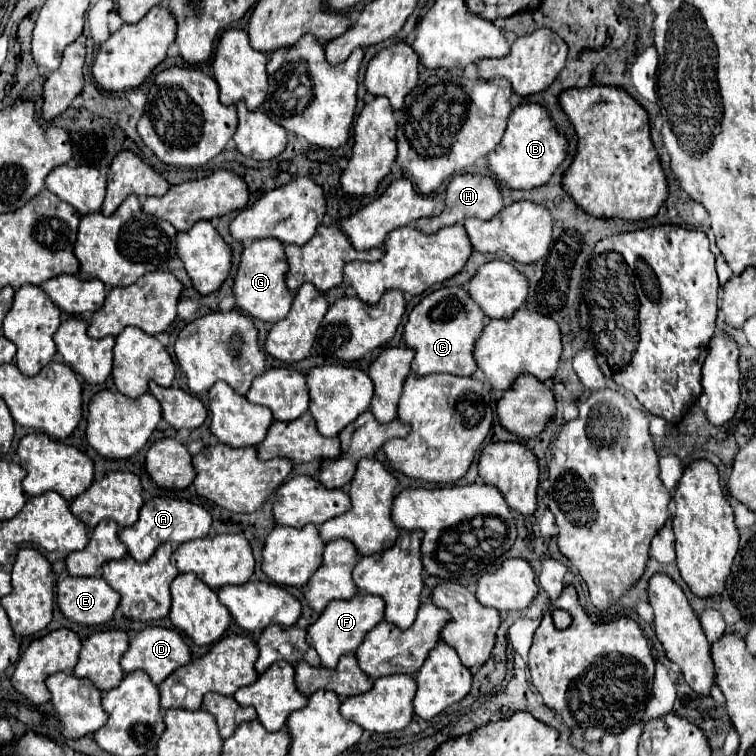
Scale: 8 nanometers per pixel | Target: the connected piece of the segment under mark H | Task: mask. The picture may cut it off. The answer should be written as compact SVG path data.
M464 173L464 175L456 175L446 189L446 209L430 219L418 219L416 221L416 229L422 233L436 233L442 227L454 225L464 221L466 217L478 217L478 219L492 219L500 209L504 207L504 197L502 191L496 183L496 179L480 175L480 173Z

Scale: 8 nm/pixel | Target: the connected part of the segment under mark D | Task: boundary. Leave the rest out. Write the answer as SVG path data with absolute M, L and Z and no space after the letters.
M146 627L142 629L132 641L128 651L122 657L122 669L124 673L132 673L136 669L144 669L150 679L160 685L168 675L172 675L178 667L186 665L190 661L190 647L186 645L184 637L176 629L166 629L166 627Z

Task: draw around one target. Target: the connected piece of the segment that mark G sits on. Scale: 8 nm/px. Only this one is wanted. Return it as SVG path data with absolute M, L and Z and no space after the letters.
M270 237L270 239L256 239L246 243L242 261L238 267L238 275L234 281L234 295L238 309L254 319L276 323L284 319L292 307L292 291L286 285L286 273L288 273L288 261L284 253L284 243Z

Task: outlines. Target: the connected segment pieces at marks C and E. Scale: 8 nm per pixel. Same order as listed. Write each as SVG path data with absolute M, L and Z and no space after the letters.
M442 287L430 295L426 295L408 315L408 323L404 325L404 341L408 347L416 349L416 357L412 361L412 371L418 375L430 375L430 373L450 373L450 375L462 375L470 377L478 367L474 361L474 343L480 337L484 329L484 313L470 301L470 295L464 287Z
M100 575L66 577L56 587L58 607L74 623L100 625L112 619L120 593L114 591Z

